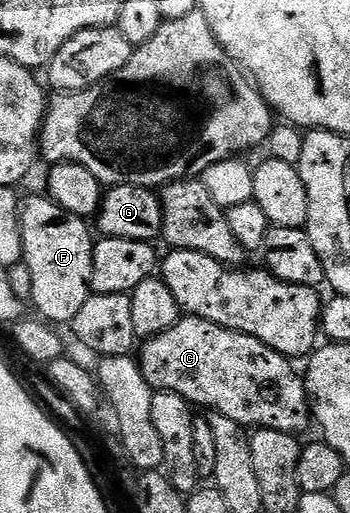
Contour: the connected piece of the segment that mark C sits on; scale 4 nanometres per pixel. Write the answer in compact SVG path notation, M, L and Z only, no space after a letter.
M182 316L169 330L144 339L140 350L141 371L143 376L147 376L147 384L151 384L154 391L166 390L183 396L190 406L206 406L209 412L221 414L227 420L235 420L235 424L242 428L253 426L252 428L278 430L297 436L300 435L300 430L308 428L309 422L311 426L311 406L307 401L306 379L297 375L297 370L293 367L296 365L290 359L267 348L259 340L255 340L255 336L228 330L211 320Z

